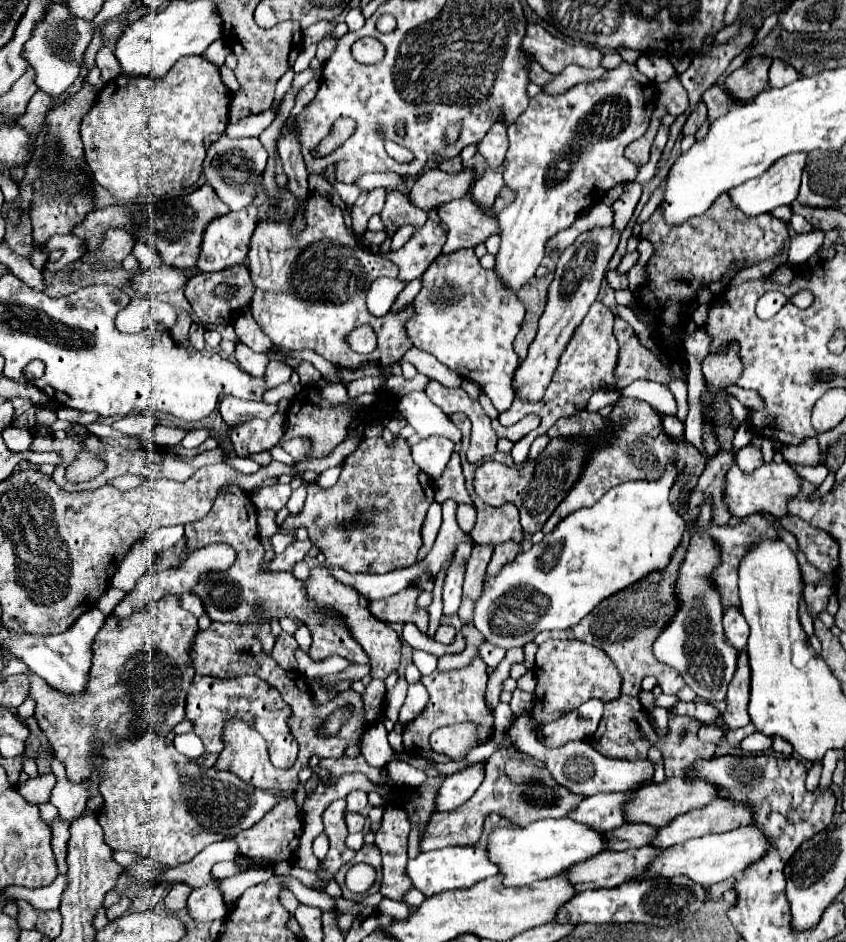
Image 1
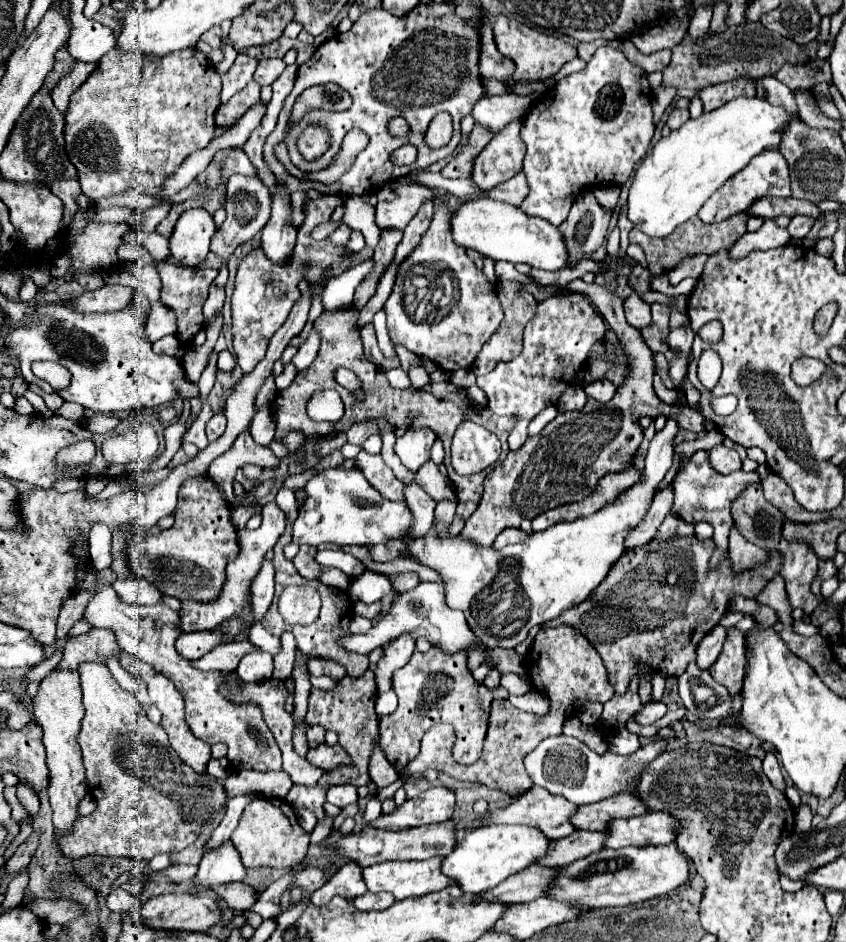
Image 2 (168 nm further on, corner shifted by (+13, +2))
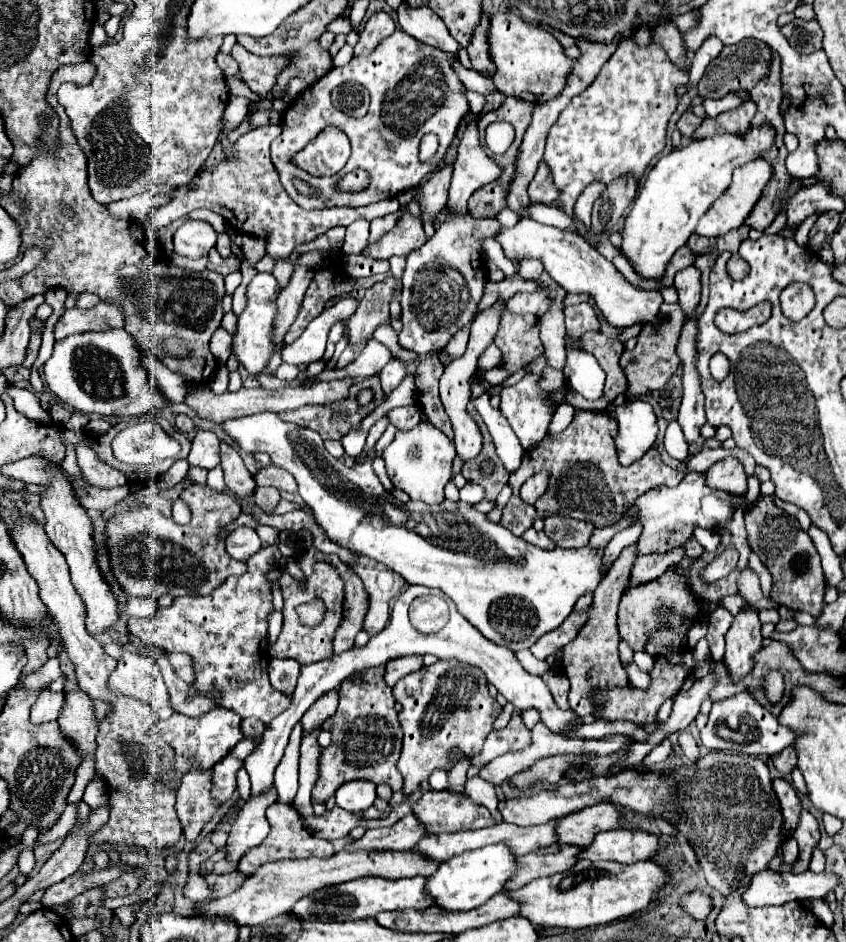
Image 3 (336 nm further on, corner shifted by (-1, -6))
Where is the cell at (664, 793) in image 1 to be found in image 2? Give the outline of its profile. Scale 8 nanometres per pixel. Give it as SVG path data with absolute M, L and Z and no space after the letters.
M622 792L612 798L578 806L572 824L578 830L608 830L608 824L616 818L630 818L648 812L648 806L632 792Z

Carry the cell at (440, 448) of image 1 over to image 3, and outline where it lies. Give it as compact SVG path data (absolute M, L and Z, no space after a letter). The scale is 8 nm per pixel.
M420 422L412 430L398 430L392 444L384 448L382 458L386 464L386 474L392 480L394 488L408 492L412 500L422 500L428 504L440 504L444 500L444 488L452 478L452 462L456 450L454 444L428 422Z

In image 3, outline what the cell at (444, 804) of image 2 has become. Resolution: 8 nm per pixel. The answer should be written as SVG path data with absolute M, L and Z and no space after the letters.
M414 814L404 816L398 820L394 826L388 828L374 828L366 830L366 834L352 842L346 844L346 852L356 852L356 850L410 850L422 836L426 836L426 828L416 820Z

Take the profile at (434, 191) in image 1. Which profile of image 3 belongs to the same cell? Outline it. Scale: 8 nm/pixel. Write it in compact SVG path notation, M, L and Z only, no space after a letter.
M402 208L402 220L394 226L394 230L384 234L376 244L370 244L364 254L374 260L388 260L390 256L408 256L426 240L428 236L424 234L422 222Z

